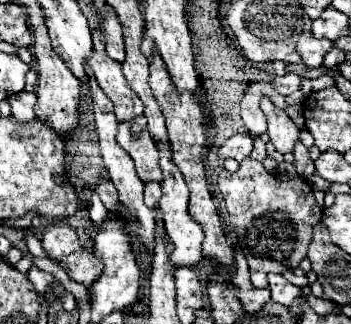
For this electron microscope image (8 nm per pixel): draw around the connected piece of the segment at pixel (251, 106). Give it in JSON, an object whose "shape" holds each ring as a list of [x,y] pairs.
{"shape":[[[252,83],[244,97],[242,97],[242,121],[246,125],[246,129],[260,137],[266,133],[266,117],[260,109],[260,101],[268,97],[278,109],[286,109],[288,105],[294,105],[294,103],[300,103],[300,95],[294,93],[294,95],[280,95],[270,83]]]}

